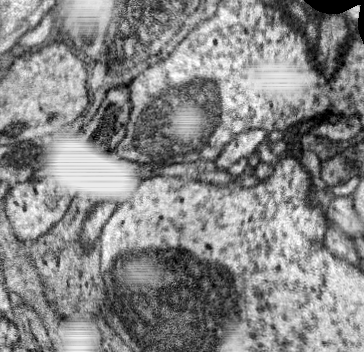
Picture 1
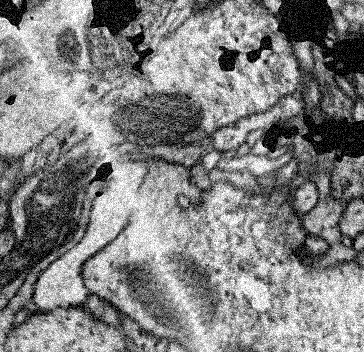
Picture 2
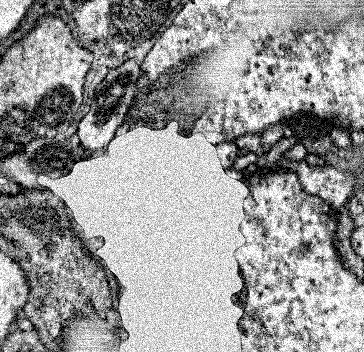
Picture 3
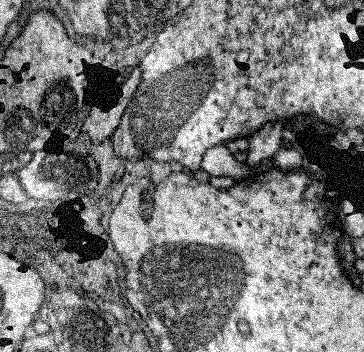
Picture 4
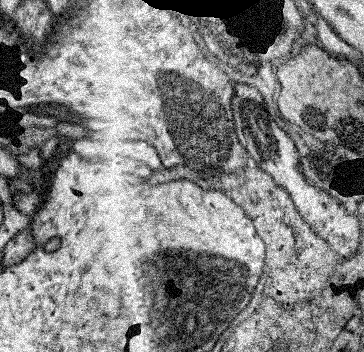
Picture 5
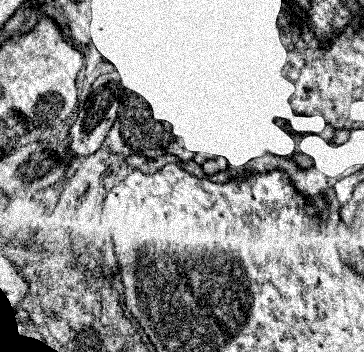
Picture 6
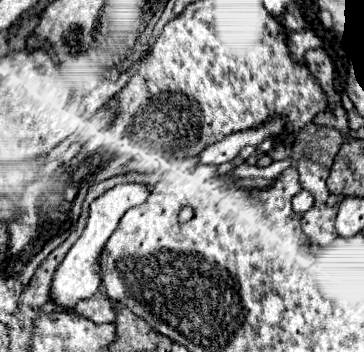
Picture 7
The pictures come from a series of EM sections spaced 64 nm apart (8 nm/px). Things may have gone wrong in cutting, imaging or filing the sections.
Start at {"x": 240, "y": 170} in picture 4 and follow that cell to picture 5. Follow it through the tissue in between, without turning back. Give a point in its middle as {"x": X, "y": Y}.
{"x": 134, "y": 150}

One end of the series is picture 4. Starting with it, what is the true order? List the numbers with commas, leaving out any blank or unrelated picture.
4, 3, 6, 5, 1, 7, 2

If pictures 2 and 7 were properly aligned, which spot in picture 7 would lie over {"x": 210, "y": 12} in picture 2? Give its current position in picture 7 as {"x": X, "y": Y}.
{"x": 205, "y": 6}

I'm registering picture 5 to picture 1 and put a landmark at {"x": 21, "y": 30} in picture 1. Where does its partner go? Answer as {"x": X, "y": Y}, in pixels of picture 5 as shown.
{"x": 348, "y": 37}

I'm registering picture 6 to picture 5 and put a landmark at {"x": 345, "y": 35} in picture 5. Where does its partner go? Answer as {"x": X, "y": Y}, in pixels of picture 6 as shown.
{"x": 7, "y": 15}

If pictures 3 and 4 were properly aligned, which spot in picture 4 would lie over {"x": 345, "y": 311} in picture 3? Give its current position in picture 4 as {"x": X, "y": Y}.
{"x": 342, "y": 313}

